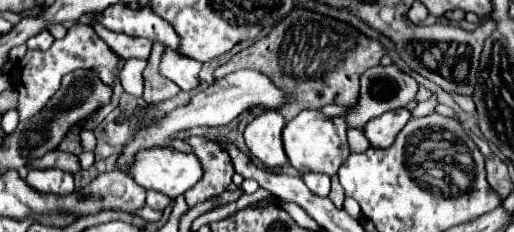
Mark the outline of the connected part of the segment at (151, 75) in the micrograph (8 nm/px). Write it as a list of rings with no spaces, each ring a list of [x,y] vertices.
[[[155,43],[153,51],[151,51],[151,57],[147,61],[147,67],[143,71],[143,79],[145,79],[143,99],[147,103],[159,103],[163,99],[171,99],[181,91],[173,81],[169,81],[167,77],[163,77],[159,73],[159,57],[161,57],[161,53],[163,53],[163,45]]]

